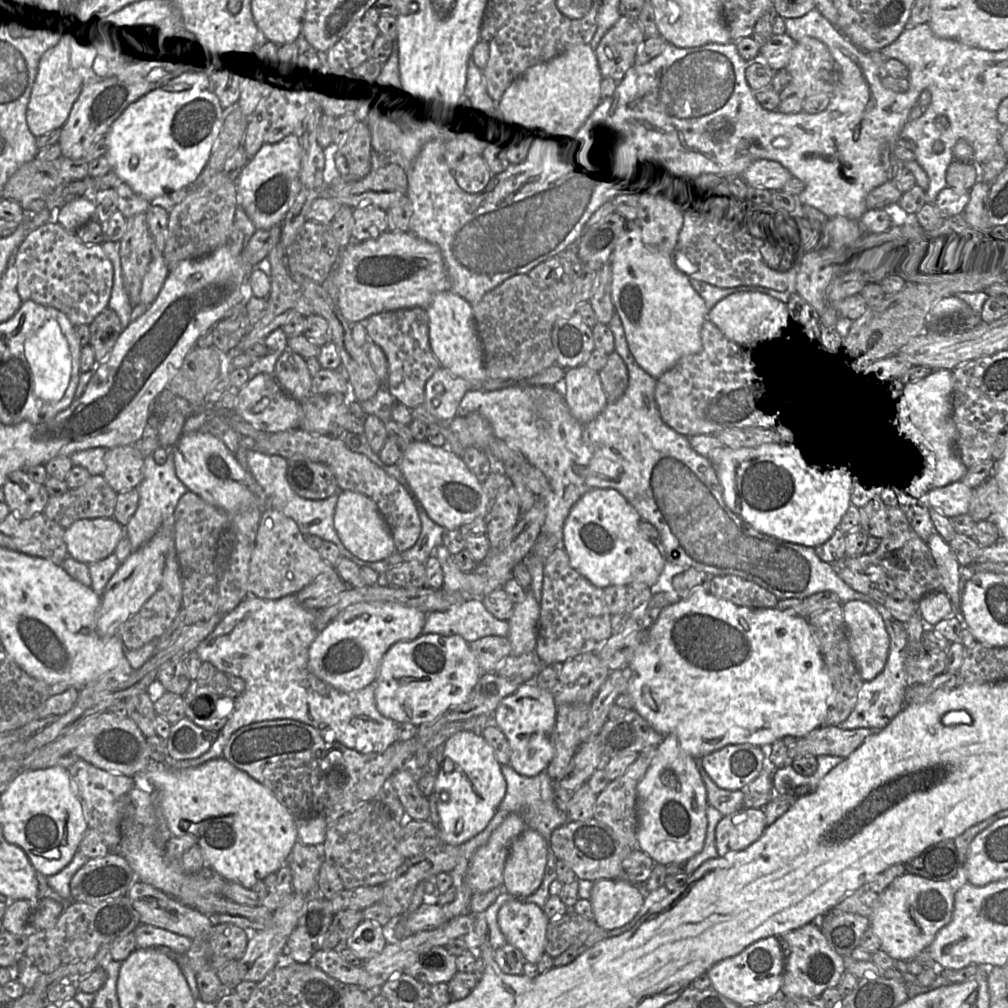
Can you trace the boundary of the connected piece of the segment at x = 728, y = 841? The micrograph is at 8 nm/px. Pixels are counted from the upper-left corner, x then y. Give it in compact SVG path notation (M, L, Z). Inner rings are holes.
M742 808L723 816L715 832L718 856L746 849L761 837L766 828L766 817L760 808Z

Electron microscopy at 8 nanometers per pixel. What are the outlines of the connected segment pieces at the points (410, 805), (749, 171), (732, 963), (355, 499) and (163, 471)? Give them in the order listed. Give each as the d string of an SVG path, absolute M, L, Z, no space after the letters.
M400 769L390 778L390 785L403 805L407 818L424 821L430 818L428 797L419 790L416 778L406 769Z
M760 159L751 163L742 174L747 185L765 186L770 190L781 189L792 175L779 162Z
M769 936L716 963L707 975L711 981L710 988L738 1006L746 1006L764 1004L781 994L783 972L784 956L779 937Z
M348 490L339 491L333 523L343 546L363 561L377 562L396 553L388 525L376 503L364 494Z
M170 452L163 465L156 464L153 455L146 456L142 473L142 482L137 487L139 493L138 508L125 526L125 534L130 541L132 551L136 551L146 544L159 530L163 521L173 518L180 498L188 492L188 488L176 475L174 458Z

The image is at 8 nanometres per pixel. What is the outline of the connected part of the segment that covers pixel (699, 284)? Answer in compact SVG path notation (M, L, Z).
M689 278L689 282L694 290L703 298L706 307L710 310L717 302L724 297L742 291L758 291L767 293L787 304L789 293L777 292L759 285L741 285L734 287L718 287L704 281L700 281L694 278Z

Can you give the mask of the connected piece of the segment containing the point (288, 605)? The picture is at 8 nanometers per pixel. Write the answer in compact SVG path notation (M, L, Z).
M249 594L199 643L195 651L203 662L210 662L217 671L240 677L245 682L245 689L239 695L227 723L219 731L210 749L201 755L199 765L222 757L224 747L238 729L268 720L290 719L307 724L315 728L326 742L337 742L362 754L382 752L398 741L399 725L378 712L374 685L368 685L353 692L342 692L310 672L308 650L318 634L316 612L303 608L295 595L268 600Z

